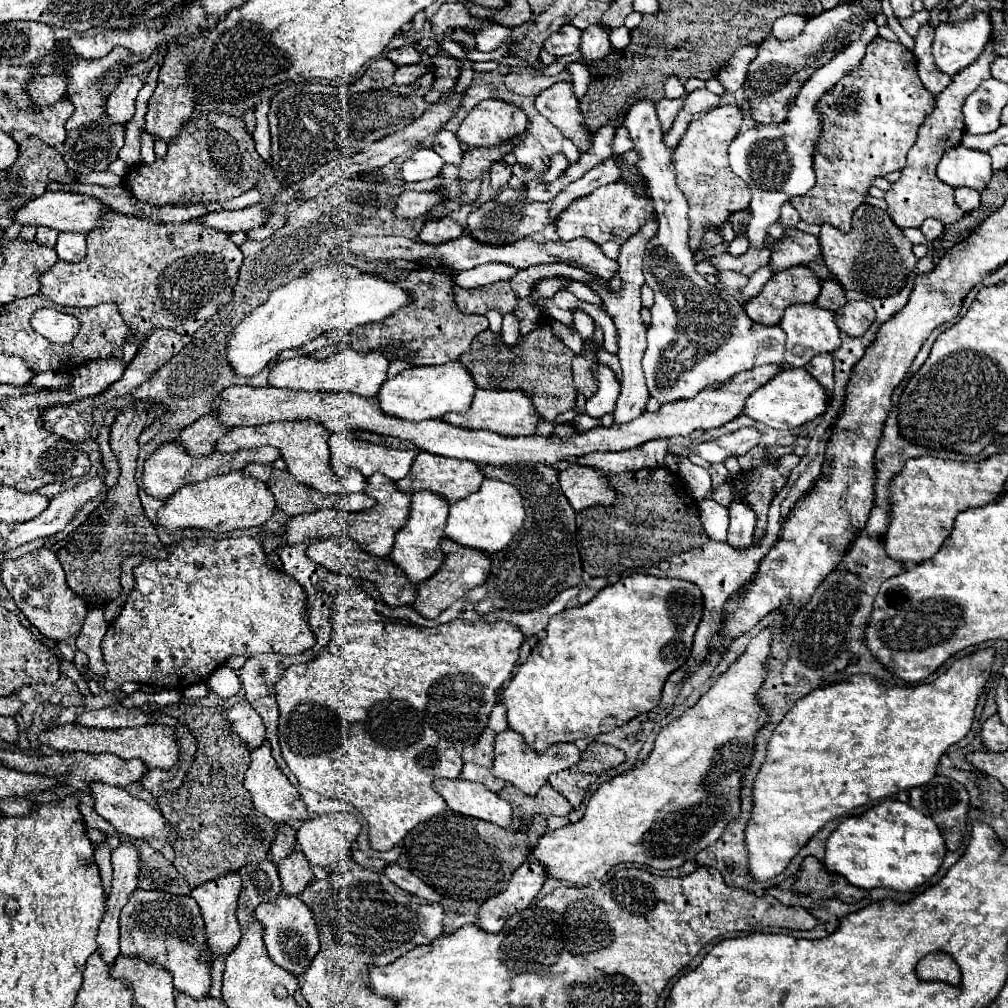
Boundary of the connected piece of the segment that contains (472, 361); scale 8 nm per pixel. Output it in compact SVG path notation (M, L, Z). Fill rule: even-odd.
M544 312L540 314L536 328L526 338L518 338L516 346L510 348L504 344L502 334L492 334L492 330L484 330L474 338L470 352L460 356L460 362L472 372L478 388L524 390L540 398L540 412L542 418L548 422L552 422L558 414L574 408L576 404L576 388L570 360L570 348L566 348L564 342L554 336L552 322Z

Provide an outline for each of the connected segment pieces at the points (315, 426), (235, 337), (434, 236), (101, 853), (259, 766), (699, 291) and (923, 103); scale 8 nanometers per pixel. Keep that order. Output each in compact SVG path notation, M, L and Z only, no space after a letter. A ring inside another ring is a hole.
M314 420L272 422L272 424L264 424L264 426L238 426L238 428L232 428L226 436L222 436L218 440L216 450L218 452L232 452L232 450L236 452L242 448L254 448L254 446L270 444L282 452L282 458L286 460L290 474L296 476L296 480L300 480L302 484L308 484L308 486L312 486L324 494L330 494L330 492L364 492L364 488L368 488L368 480L360 472L354 472L354 476L350 474L350 478L346 478L346 482L342 482L340 478L336 478L332 474L330 448L328 448L330 434L332 432L324 424L314 422Z
M326 264L272 292L274 310L270 312L274 312L274 318L260 318L254 308L254 312L250 312L238 328L234 328L226 342L226 360L236 374L252 378L282 350L298 348L330 330L350 332L352 328L368 322L382 322L394 312L410 306L412 300L414 298L408 290L378 274L360 272L350 264Z
M436 218L436 220L428 220L420 232L420 240L428 242L428 244L440 244L440 242L448 242L458 238L464 232L464 228L454 222L452 218Z
M102 842L102 844L96 846L94 858L96 858L98 870L100 870L100 878L102 878L104 890L108 894L108 888L110 888L110 882L112 882L112 862L110 862L110 848L108 848L106 842Z
M264 740L260 748L252 750L252 762L250 762L250 768L248 768L248 772L246 772L244 786L246 786L246 790L252 794L254 806L256 806L262 814L266 814L270 820L274 820L276 824L280 824L280 822L298 822L298 820L310 818L310 814L308 814L304 802L302 802L302 796L300 796L298 790L290 784L290 780L280 772L276 760L272 758L272 748L270 748L268 740Z
M636 102L624 126L640 152L640 174L648 180L650 196L658 212L658 234L646 244L644 278L654 290L652 324L648 326L648 348L642 360L650 394L660 402L692 398L704 386L724 382L730 376L764 364L784 364L784 330L764 326L744 312L744 306L722 288L706 282L694 270L694 254L688 248L688 202L676 186L670 166L672 150L664 148L662 130L652 102Z
M876 36L868 48L866 56L858 64L854 72L848 72L840 78L840 82L828 90L820 102L816 104L816 112L822 120L820 140L816 142L814 152L814 172L816 184L804 196L790 198L790 204L800 212L802 220L808 224L832 224L838 230L848 232L852 212L864 202L868 188L872 186L872 178L884 176L894 170L902 170L906 164L906 154L916 142L918 128L926 120L928 112L934 110L936 98L932 92L924 88L916 70L916 58L912 50L908 50L902 42L890 42L882 36Z

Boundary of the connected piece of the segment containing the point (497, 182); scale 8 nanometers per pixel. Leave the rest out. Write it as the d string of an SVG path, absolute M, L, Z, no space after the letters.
M492 164L492 168L490 168L490 180L492 180L492 184L496 188L504 186L510 180L510 176L512 176L512 172L508 168L504 168L500 164Z

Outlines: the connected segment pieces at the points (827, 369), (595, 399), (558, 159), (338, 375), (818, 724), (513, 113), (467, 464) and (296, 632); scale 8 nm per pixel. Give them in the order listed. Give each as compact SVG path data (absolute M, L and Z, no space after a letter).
M824 354L824 356L814 356L806 366L806 372L812 374L828 392L828 396L834 390L834 366L832 366L832 354Z
M594 364L592 372L596 378L596 392L586 400L586 414L604 416L616 406L616 400L620 396L620 382L614 370L606 364Z
M552 154L550 156L548 172L543 176L543 183L548 186L567 168L568 160L564 154Z
M388 344L378 350L370 352L356 352L356 350L342 350L334 352L330 358L316 360L312 356L296 356L292 360L276 362L270 370L270 384L276 388L290 388L290 390L308 390L308 392L354 392L360 396L376 396L380 392L380 384L388 378L388 366L392 354L404 350L406 346Z
M980 650L956 660L936 680L918 686L880 686L874 676L852 676L846 682L816 688L800 698L776 726L766 746L766 760L754 778L752 814L744 830L750 876L756 882L764 882L782 874L798 850L830 820L842 818L868 802L928 784L946 748L970 732L974 708L990 676L992 660L994 650Z
M498 98L476 104L458 130L458 140L476 148L500 146L526 132L526 114Z
M420 452L408 472L406 478L396 482L402 490L406 492L418 492L418 490L432 490L448 498L448 502L456 502L466 498L468 494L476 492L484 480L482 468L476 462L470 460L456 460L456 458L446 458L446 456L436 456L430 452Z
M240 536L240 538L194 538L194 540L182 538L178 542L172 542L166 550L168 550L166 560L152 560L150 558L150 560L144 560L142 564L138 564L134 568L134 582L136 584L134 584L132 592L128 594L122 612L108 626L108 632L102 640L102 654L104 654L104 660L106 660L106 668L108 668L108 672L104 676L104 688L108 692L122 686L124 682L142 682L142 684L170 686L172 690L182 690L178 686L190 686L194 682L206 680L216 668L222 666L222 662L226 662L234 654L242 654L246 658L262 654L262 652L300 654L300 652L306 652L316 642L314 632L308 628L308 600L306 600L304 588L292 576L288 576L284 572L278 572L276 568L270 566L270 560L264 554L258 540L254 540L250 536Z

